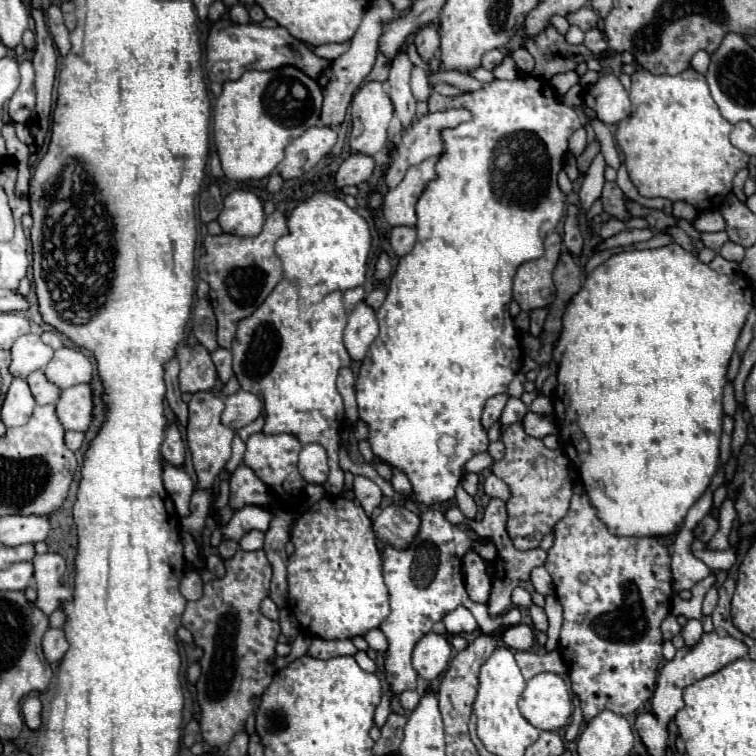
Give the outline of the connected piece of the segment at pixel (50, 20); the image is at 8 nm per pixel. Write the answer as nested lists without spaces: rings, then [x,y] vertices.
[[[51,4],[47,8],[47,26],[49,26],[49,32],[55,40],[61,56],[65,56],[69,52],[71,44],[69,44],[69,30],[63,24],[63,12],[61,12],[59,4]]]

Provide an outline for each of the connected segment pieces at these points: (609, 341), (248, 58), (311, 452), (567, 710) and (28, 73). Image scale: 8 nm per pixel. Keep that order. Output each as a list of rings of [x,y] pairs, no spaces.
[[[671,244],[671,246],[663,246],[663,248],[655,248],[655,250],[643,250],[643,252],[623,252],[623,254],[611,256],[607,262],[603,262],[601,266],[597,266],[597,268],[587,276],[587,280],[585,280],[581,292],[575,294],[573,300],[569,302],[569,306],[567,306],[567,310],[565,310],[565,316],[563,316],[563,332],[561,332],[561,338],[559,338],[559,342],[557,342],[557,346],[555,346],[555,352],[553,352],[553,360],[559,364],[559,372],[557,372],[559,385],[556,386],[553,394],[564,394],[562,402],[566,409],[575,410],[577,420],[575,420],[575,416],[569,416],[569,414],[559,416],[559,438],[561,438],[561,444],[565,444],[565,454],[567,454],[567,458],[569,458],[571,464],[577,468],[585,492],[589,494],[591,504],[593,504],[593,508],[597,510],[597,516],[603,520],[603,524],[605,524],[605,526],[609,528],[609,532],[613,532],[615,536],[637,536],[637,538],[651,536],[651,538],[657,538],[657,536],[669,536],[669,534],[673,534],[673,532],[683,524],[683,520],[685,520],[685,516],[687,516],[687,510],[689,510],[689,508],[705,494],[705,490],[709,488],[713,476],[715,476],[717,470],[719,470],[719,438],[721,438],[722,434],[723,420],[723,386],[725,386],[725,382],[727,382],[725,374],[727,374],[727,366],[729,366],[729,360],[731,360],[731,354],[733,354],[737,336],[739,336],[739,332],[741,332],[741,328],[743,328],[743,324],[745,324],[745,316],[747,316],[747,312],[749,312],[751,308],[753,308],[753,284],[751,284],[751,280],[747,280],[747,284],[745,284],[743,278],[733,278],[733,280],[731,280],[731,276],[717,274],[717,272],[711,270],[707,264],[699,262],[697,256],[685,252],[679,244]]]
[[[229,18],[217,20],[207,38],[207,62],[205,70],[211,82],[225,84],[229,80],[239,80],[239,76],[247,70],[273,70],[285,64],[293,64],[301,68],[307,76],[319,78],[319,74],[329,66],[327,60],[317,58],[311,48],[297,38],[293,38],[285,28],[261,28],[259,24],[235,24]]]
[[[305,444],[299,454],[299,472],[309,484],[323,484],[329,474],[327,452],[321,444]]]
[[[551,672],[537,674],[527,682],[519,710],[523,718],[541,732],[565,728],[571,718],[571,696],[565,680]]]
[[[25,60],[21,64],[21,84],[13,94],[13,98],[9,100],[9,116],[13,122],[27,122],[33,108],[35,108],[35,70],[33,62]]]

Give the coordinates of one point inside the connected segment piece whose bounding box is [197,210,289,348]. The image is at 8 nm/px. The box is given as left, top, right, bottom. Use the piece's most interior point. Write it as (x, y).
(241, 272)

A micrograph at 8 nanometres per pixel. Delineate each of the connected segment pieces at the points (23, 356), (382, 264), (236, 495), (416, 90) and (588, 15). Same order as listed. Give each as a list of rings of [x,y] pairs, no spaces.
[[[25,334],[13,344],[11,356],[11,374],[15,378],[27,378],[31,372],[43,370],[49,364],[53,358],[53,348],[47,346],[39,334]]]
[[[381,254],[379,262],[375,266],[375,278],[377,280],[385,280],[389,274],[391,274],[391,260],[389,260],[387,254]]]
[[[239,464],[239,468],[231,474],[231,498],[229,506],[233,510],[243,508],[245,504],[255,504],[255,506],[269,506],[271,494],[265,482],[257,478],[257,474],[245,466]]]
[[[413,68],[411,72],[411,90],[417,100],[427,100],[429,98],[429,84],[427,84],[427,74],[423,68]]]
[[[579,8],[577,12],[571,12],[565,18],[567,18],[569,24],[575,24],[575,26],[579,26],[585,32],[589,28],[595,28],[597,26],[597,20],[599,20],[599,16],[591,8]]]

